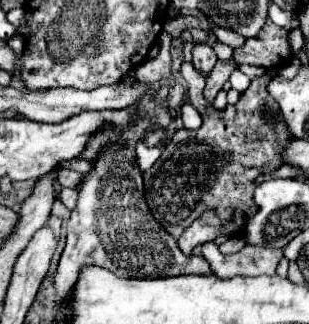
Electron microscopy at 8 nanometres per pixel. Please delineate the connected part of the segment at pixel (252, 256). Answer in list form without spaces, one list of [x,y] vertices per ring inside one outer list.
[[[208,241],[202,245],[200,255],[210,263],[210,269],[216,277],[230,279],[236,275],[246,275],[246,277],[274,275],[276,265],[282,259],[282,249],[246,245],[238,253],[224,255],[224,253],[220,253],[220,249],[214,241]]]

